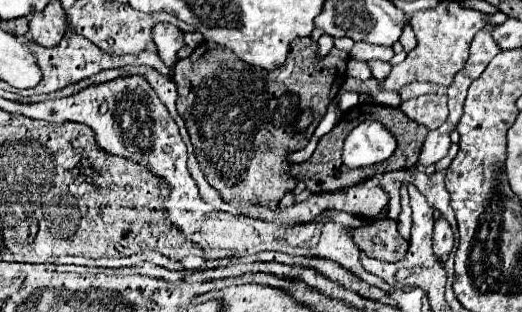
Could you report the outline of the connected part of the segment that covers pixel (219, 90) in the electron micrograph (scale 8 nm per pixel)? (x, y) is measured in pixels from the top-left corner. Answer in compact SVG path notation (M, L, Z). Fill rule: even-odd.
M297 38L291 44L287 62L273 72L261 70L257 66L241 62L231 50L225 50L213 42L201 42L189 58L183 58L175 64L173 80L179 86L179 104L177 110L187 124L197 160L205 178L211 182L213 188L221 192L221 196L229 202L245 200L245 202L261 202L267 206L277 206L285 192L295 188L295 178L291 168L295 164L289 162L289 154L303 150L315 132L317 124L327 112L327 106L337 96L339 86L344 83L347 60L349 54L343 50L333 48L325 58L317 54L319 44L307 38ZM303 110L311 110L311 124L307 130L297 132L297 120L301 118Z

